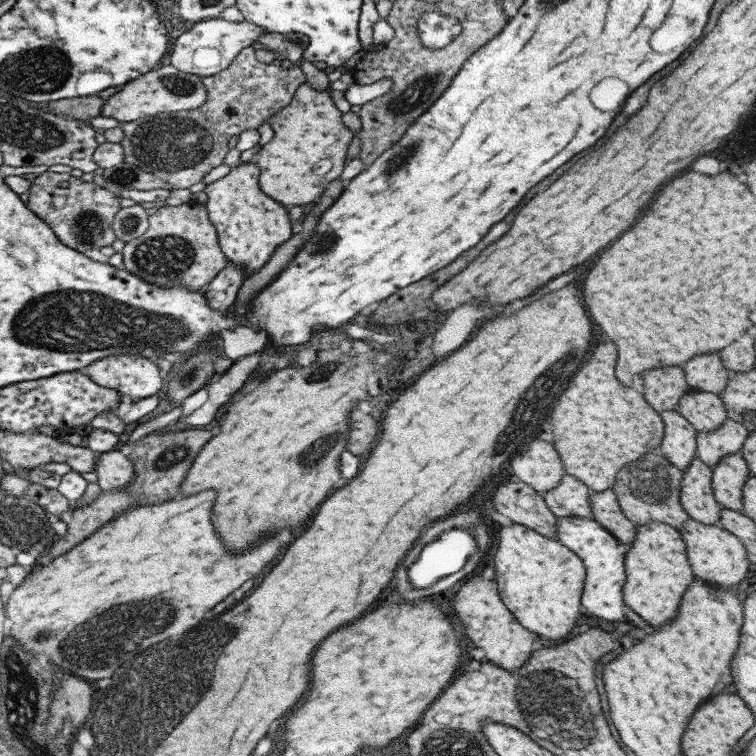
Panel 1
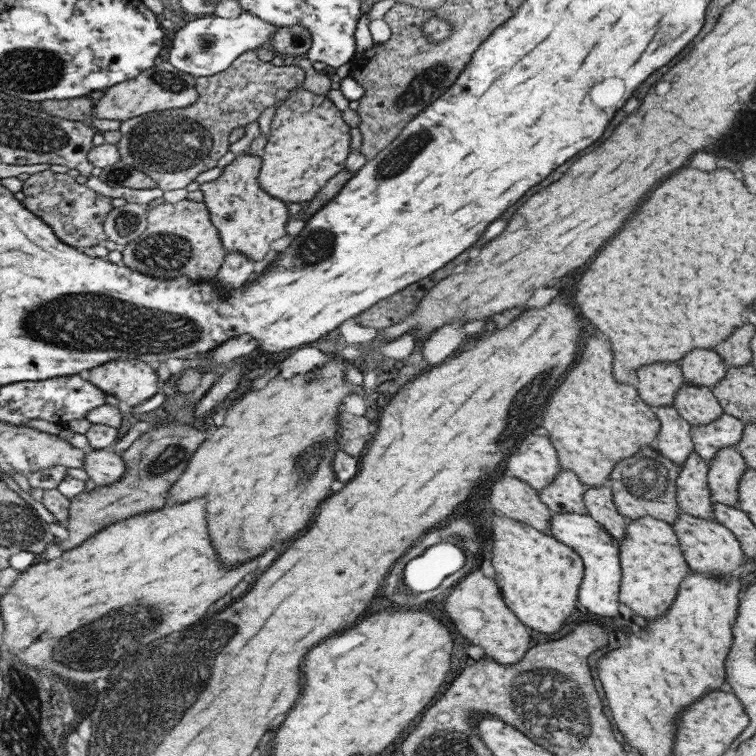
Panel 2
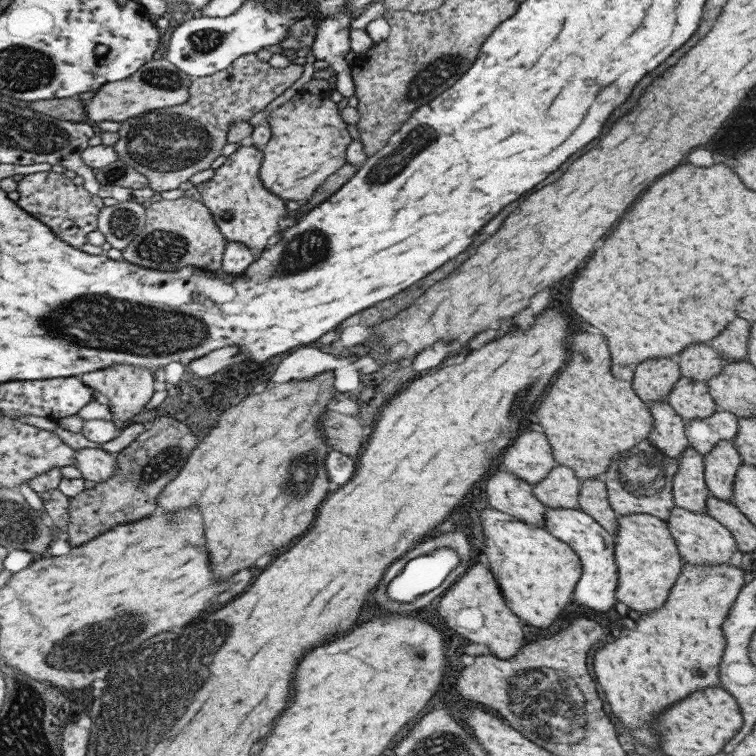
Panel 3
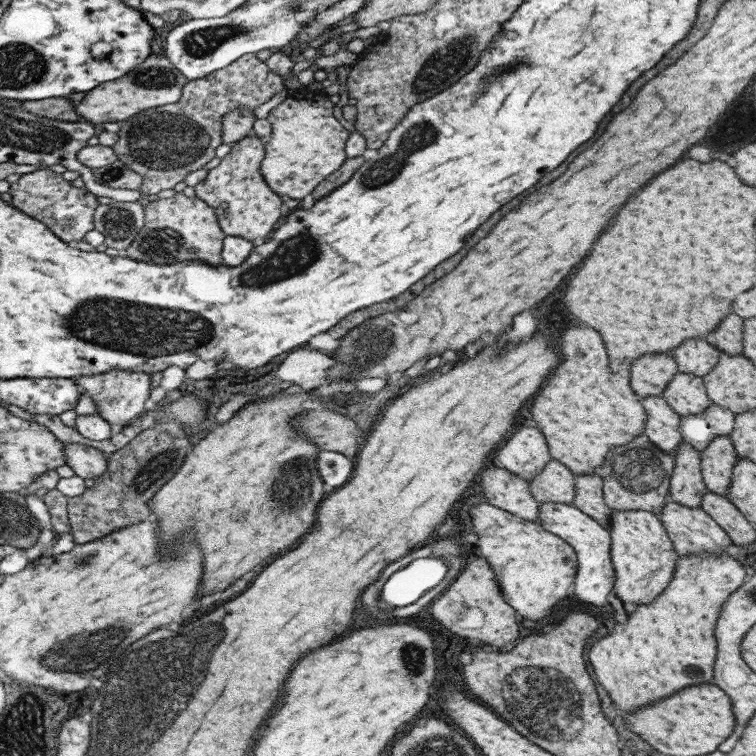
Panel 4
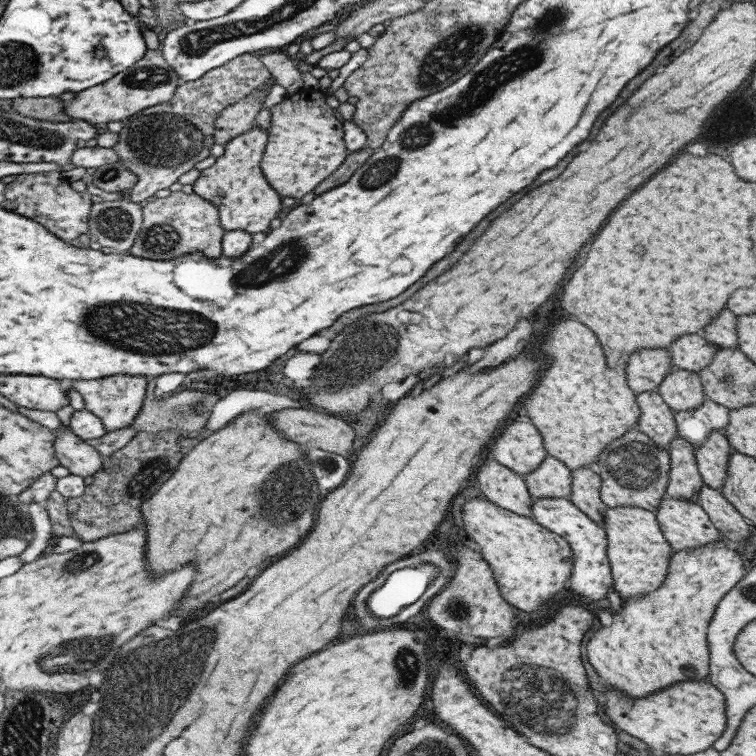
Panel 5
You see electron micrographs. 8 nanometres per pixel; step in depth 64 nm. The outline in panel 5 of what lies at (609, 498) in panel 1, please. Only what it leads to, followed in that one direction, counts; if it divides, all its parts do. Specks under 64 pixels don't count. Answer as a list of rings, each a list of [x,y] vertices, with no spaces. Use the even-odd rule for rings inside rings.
[[[587,466],[570,470],[570,473],[570,502],[595,524],[600,525],[603,520],[603,510],[606,508],[599,494],[600,476]]]

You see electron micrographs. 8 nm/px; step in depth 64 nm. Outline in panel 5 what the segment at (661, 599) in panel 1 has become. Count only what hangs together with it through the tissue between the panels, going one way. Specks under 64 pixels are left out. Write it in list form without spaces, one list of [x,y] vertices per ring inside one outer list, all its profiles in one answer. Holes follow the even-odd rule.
[[[607,507],[603,510],[600,526],[605,531],[607,548],[605,554],[609,561],[613,590],[621,598],[637,596],[637,592],[653,592],[665,580],[669,556],[674,550],[661,535],[661,529],[653,512],[637,507]]]

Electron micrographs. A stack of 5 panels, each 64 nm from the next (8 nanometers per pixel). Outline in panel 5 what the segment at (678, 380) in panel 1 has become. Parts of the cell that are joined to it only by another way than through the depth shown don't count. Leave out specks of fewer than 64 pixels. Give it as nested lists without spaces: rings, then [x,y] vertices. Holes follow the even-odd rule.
[[[639,350],[633,352],[625,363],[624,376],[627,386],[635,395],[639,392],[657,391],[659,382],[673,370],[669,350]]]

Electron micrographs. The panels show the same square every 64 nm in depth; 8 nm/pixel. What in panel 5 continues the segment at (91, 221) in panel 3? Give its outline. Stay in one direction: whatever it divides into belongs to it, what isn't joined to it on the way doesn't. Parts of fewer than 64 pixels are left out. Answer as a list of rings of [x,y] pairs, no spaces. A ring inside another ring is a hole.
[[[47,171],[16,175],[15,179],[3,188],[2,207],[43,225],[56,238],[71,241],[81,234],[89,233],[89,210],[94,202],[86,190],[77,192],[69,187],[69,182],[61,178],[59,173]]]

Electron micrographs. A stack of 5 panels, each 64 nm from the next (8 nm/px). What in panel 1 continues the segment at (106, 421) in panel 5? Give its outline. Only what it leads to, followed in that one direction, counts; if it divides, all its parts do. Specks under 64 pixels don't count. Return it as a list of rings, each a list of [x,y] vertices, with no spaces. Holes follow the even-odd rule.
[[[133,354],[99,358],[80,372],[98,385],[119,391],[121,396],[127,394],[131,402],[156,394],[163,378],[156,364]]]

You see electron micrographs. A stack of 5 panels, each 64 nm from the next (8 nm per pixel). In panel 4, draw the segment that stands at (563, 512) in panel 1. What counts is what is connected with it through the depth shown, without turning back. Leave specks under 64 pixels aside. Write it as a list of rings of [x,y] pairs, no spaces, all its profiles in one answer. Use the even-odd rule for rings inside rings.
[[[550,459],[543,470],[528,481],[529,492],[537,503],[572,505],[575,475],[557,460]]]

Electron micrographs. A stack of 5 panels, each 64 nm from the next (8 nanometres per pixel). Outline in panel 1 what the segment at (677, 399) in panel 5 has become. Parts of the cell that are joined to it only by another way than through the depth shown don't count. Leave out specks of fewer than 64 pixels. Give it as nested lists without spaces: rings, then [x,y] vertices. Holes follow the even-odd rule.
[[[692,389],[679,398],[677,411],[698,432],[713,432],[727,417],[725,407],[716,394]]]

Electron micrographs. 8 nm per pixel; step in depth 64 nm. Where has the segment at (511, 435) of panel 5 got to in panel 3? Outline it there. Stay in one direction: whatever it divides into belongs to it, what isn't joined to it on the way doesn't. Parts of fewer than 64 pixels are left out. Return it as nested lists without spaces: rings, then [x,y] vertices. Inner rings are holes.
[[[537,432],[521,434],[515,444],[501,454],[501,462],[499,467],[530,485],[543,480],[557,465],[545,436]]]

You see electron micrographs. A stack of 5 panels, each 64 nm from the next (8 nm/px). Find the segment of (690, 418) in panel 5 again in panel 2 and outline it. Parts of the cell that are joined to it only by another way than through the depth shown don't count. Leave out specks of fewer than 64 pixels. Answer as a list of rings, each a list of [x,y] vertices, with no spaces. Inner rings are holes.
[[[722,413],[717,420],[705,426],[690,426],[689,437],[694,452],[704,461],[709,461],[721,448],[735,447],[741,440],[743,424],[729,414]]]

